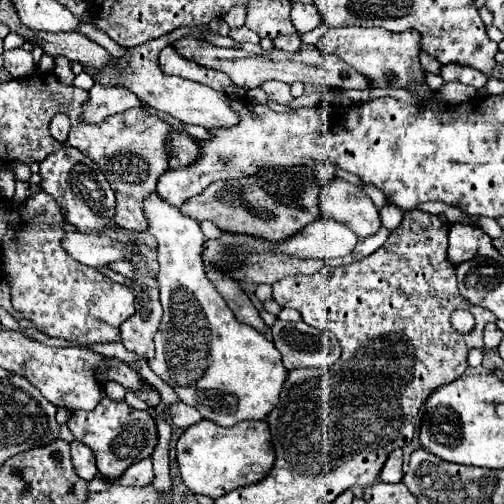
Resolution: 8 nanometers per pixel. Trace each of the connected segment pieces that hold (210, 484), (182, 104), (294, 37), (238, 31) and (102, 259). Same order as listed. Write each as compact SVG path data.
M201 420L181 434L177 442L177 462L183 482L193 494L219 498L235 488L257 484L267 472L271 472L275 462L269 426L263 420L247 420L233 428L223 428Z
M197 26L197 28L179 28L173 30L171 34L163 36L163 38L155 38L143 46L135 46L129 48L125 56L115 58L115 64L111 64L111 68L103 68L103 72L87 72L97 84L103 86L123 86L127 90L131 90L145 106L171 114L173 118L181 120L181 122L189 122L189 124L199 124L203 128L229 128L235 126L239 122L237 112L231 110L231 106L227 104L227 98L223 92L217 92L209 86L185 80L185 78L175 78L175 76L167 76L161 72L159 68L159 50L169 46L169 42L183 38L185 34L193 34L197 38L201 38L203 34L209 32L209 26Z
M287 34L287 36L277 36L273 40L273 46L279 48L279 50L287 50L287 52L297 52L301 50L301 38L299 34Z
M247 26L231 28L229 38L233 38L235 42L253 42L253 44L259 44L259 36L255 32L251 32Z
M67 232L61 244L69 256L73 256L77 262L91 266L91 268L101 268L115 260L123 260L131 256L131 252L123 244L107 236Z

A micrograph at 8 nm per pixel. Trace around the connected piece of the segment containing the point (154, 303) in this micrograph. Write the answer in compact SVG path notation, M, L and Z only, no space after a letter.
M135 250L135 256L131 256L129 260L133 266L135 266L135 276L131 278L133 284L131 284L131 290L135 294L135 314L125 322L121 324L121 336L123 336L123 346L141 356L143 360L153 360L155 356L155 346L153 346L153 336L159 328L159 322L161 322L161 316L163 316L163 310L161 310L161 302L159 302L159 286L157 286L157 278L155 274L149 272L147 264L149 260L141 254L141 250Z

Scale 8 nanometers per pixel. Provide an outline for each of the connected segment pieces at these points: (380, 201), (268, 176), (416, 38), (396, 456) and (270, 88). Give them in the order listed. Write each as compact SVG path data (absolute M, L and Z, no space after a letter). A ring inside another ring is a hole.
M364 184L362 189L367 195L369 195L378 210L384 206L386 198L378 188L375 188L375 186L371 184Z
M269 168L249 178L215 182L199 196L193 196L193 200L187 200L179 210L197 222L211 220L221 232L249 234L279 242L293 236L313 220L321 218L319 192L321 186L317 184L311 168Z
M329 28L319 40L317 48L325 54L339 56L357 72L367 76L375 86L399 86L405 88L409 82L423 80L423 68L419 64L421 34L417 30L405 30L401 34L387 32L383 28Z
M397 448L395 452L391 452L391 456L389 456L387 464L383 466L379 478L381 478L383 482L391 482L391 484L393 484L393 482L401 482L401 478L403 478L401 464L403 464L403 450Z
M267 80L267 84L261 84L261 88L265 90L265 94L271 98L271 100L275 100L275 102L279 102L279 104L283 104L283 106L287 106L289 102L291 102L291 92L289 92L289 84L283 84L283 82L275 82L275 80Z

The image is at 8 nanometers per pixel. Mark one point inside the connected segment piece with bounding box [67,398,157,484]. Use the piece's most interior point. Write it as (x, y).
(120, 436)

